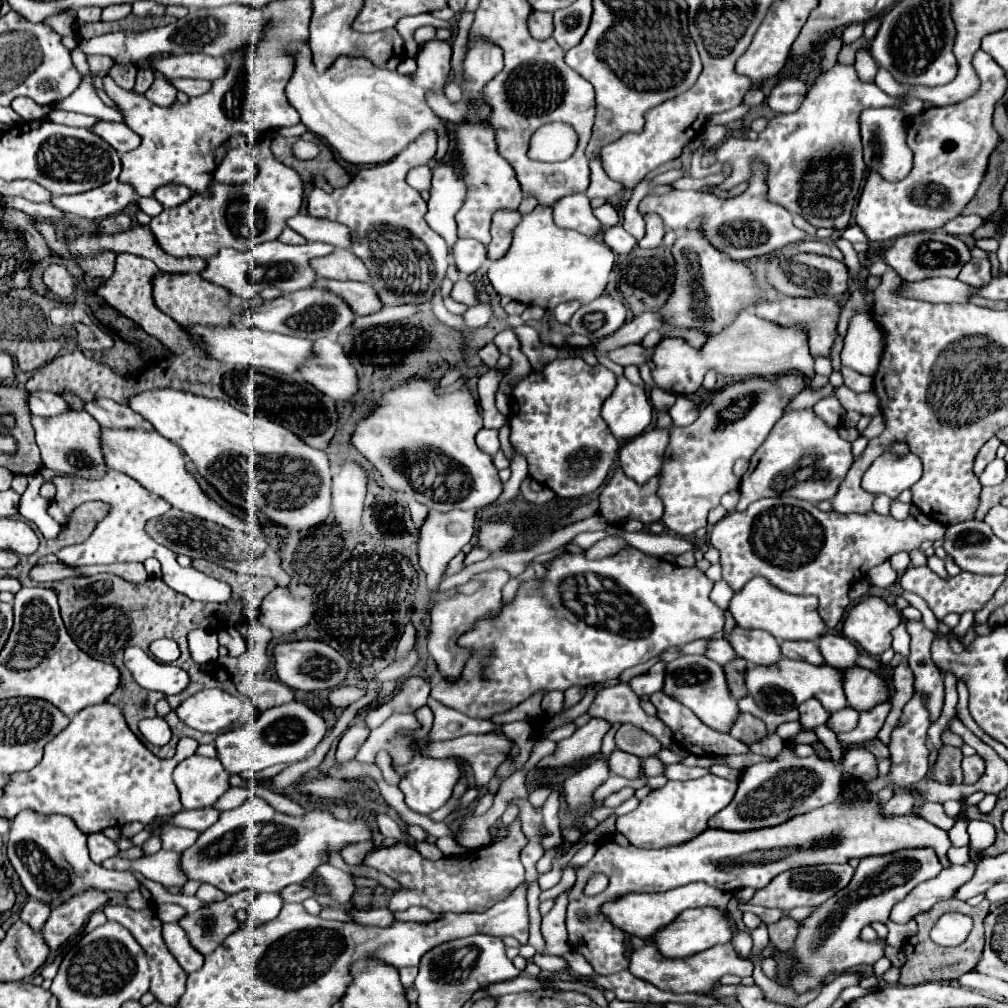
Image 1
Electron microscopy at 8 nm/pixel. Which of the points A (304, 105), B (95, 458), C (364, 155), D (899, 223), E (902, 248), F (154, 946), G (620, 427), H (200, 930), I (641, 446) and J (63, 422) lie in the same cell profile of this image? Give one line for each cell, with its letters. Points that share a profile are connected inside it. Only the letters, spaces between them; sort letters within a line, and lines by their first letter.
A C
B J
D
E
F
G
H
I

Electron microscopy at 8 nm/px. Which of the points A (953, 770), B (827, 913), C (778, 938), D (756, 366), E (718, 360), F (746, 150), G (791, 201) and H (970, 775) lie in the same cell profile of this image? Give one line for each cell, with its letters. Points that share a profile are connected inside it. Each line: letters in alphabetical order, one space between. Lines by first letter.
A
B
C
D E
F G
H

